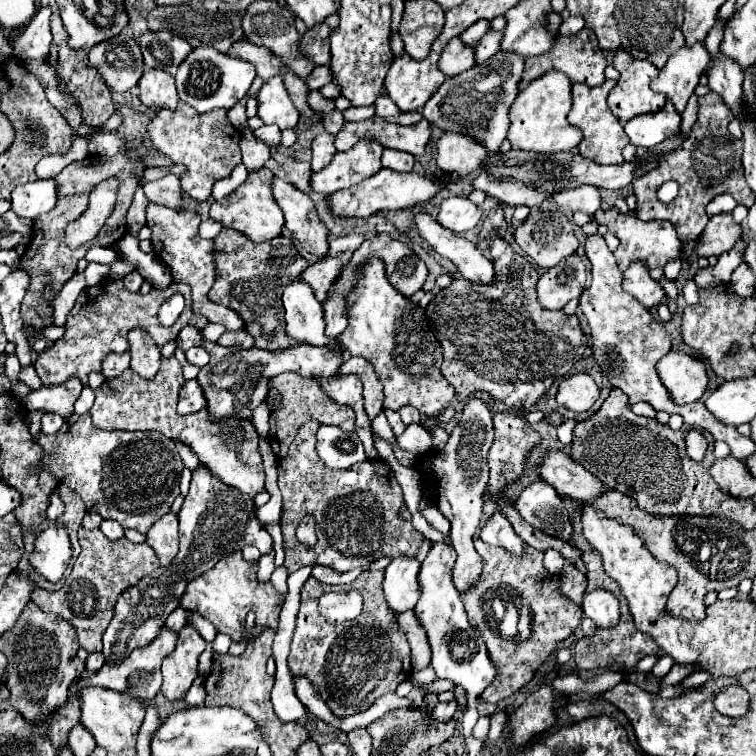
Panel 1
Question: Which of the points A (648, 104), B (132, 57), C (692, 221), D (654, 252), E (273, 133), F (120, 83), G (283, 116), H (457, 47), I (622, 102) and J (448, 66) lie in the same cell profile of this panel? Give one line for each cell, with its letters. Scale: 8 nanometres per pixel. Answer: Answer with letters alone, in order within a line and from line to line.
A I
B F
C
D
E
G
H J

